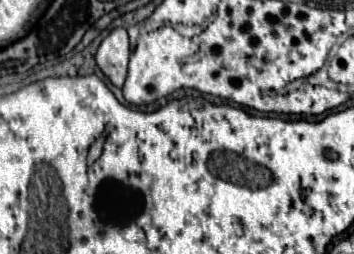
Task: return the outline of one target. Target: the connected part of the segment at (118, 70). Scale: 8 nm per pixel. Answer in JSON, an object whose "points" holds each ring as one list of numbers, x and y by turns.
{"points":[[114,28,102,40,96,52,98,68,118,88,124,84,124,78,126,78,128,56,130,56,130,46,128,46,128,34,124,28]]}

